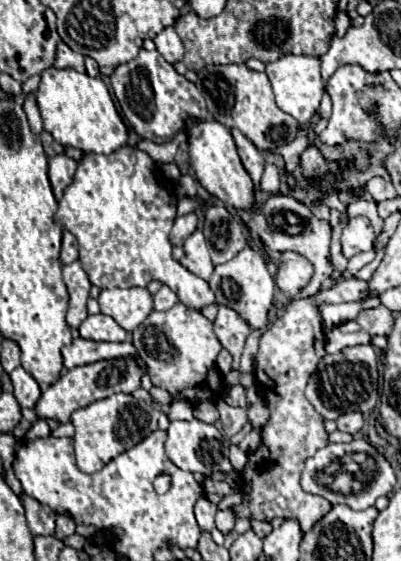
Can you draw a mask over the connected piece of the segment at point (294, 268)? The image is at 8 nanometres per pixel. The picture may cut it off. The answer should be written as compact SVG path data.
M282 252L276 284L278 284L280 292L288 300L292 300L310 282L312 274L314 274L314 266L302 254Z

